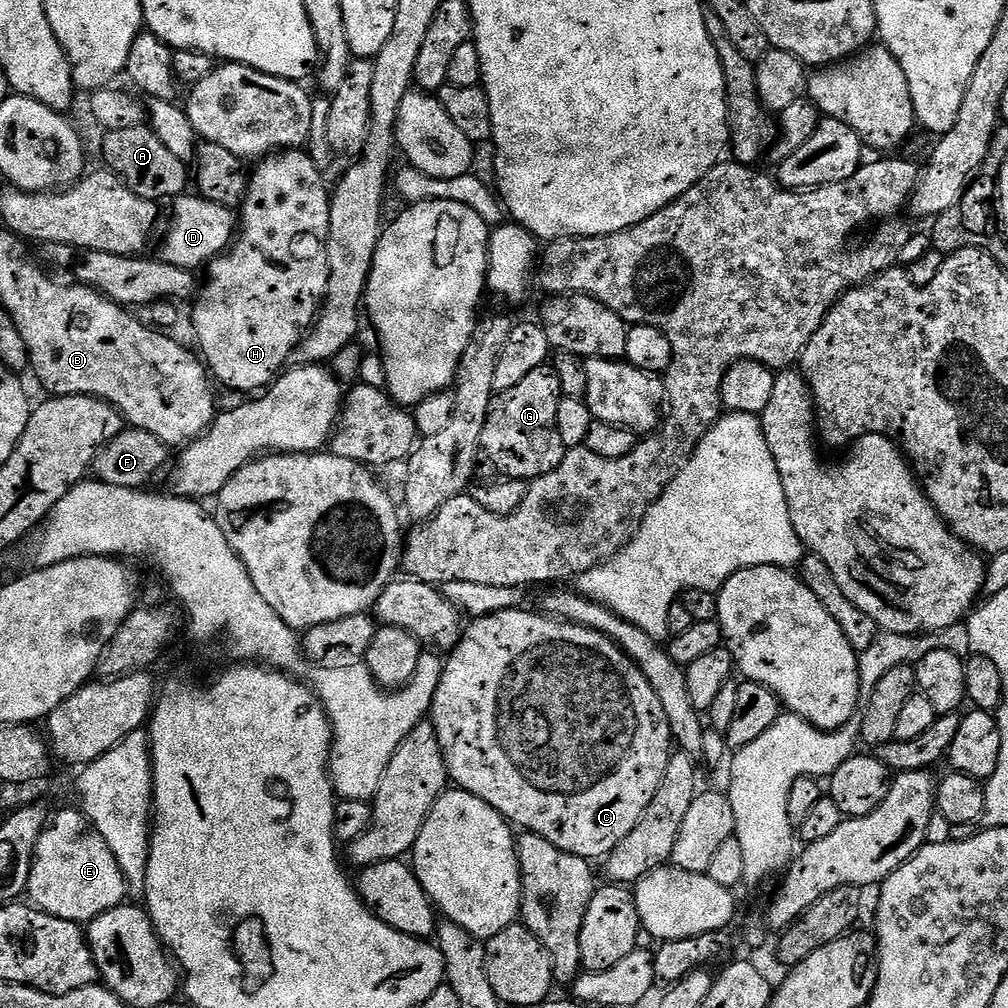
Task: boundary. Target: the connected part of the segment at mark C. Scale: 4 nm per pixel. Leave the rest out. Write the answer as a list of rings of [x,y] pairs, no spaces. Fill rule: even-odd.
[[[524,606],[503,608],[489,616],[475,617],[469,623],[472,625],[463,629],[456,647],[447,653],[444,660],[442,682],[438,682],[438,690],[434,694],[430,722],[442,746],[448,779],[459,791],[482,798],[482,802],[494,806],[494,810],[498,810],[498,814],[502,814],[509,824],[524,832],[538,834],[546,838],[546,842],[554,842],[558,850],[566,850],[566,854],[574,854],[589,862],[600,862],[610,855],[618,842],[622,842],[622,838],[626,838],[626,834],[630,834],[630,830],[634,830],[634,826],[640,824],[650,806],[666,774],[666,762],[674,751],[670,722],[666,722],[662,702],[658,702],[658,694],[650,690],[650,682],[646,682],[639,664],[624,653],[619,644],[601,632],[578,624],[565,624],[554,616],[539,611],[527,612],[526,609]]]

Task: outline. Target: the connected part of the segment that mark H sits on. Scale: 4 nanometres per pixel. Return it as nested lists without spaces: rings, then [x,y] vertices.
[[[304,150],[274,152],[271,156],[263,157],[256,166],[257,168],[254,168],[248,182],[248,196],[244,199],[242,205],[242,213],[244,212],[242,227],[239,229],[230,250],[223,252],[221,256],[216,257],[211,264],[207,265],[206,273],[208,272],[208,277],[205,280],[203,277],[202,287],[194,300],[196,309],[192,312],[192,324],[196,327],[196,340],[200,343],[201,348],[199,348],[199,351],[206,361],[211,375],[219,383],[221,380],[226,387],[233,388],[236,392],[252,392],[248,394],[256,394],[261,390],[267,389],[275,381],[276,377],[285,371],[286,365],[293,359],[296,347],[308,335],[308,329],[315,324],[320,305],[324,302],[324,295],[328,293],[328,283],[330,282],[328,235],[330,234],[330,206],[332,202],[330,199],[330,188],[324,185],[322,168],[316,165],[308,152]]]

